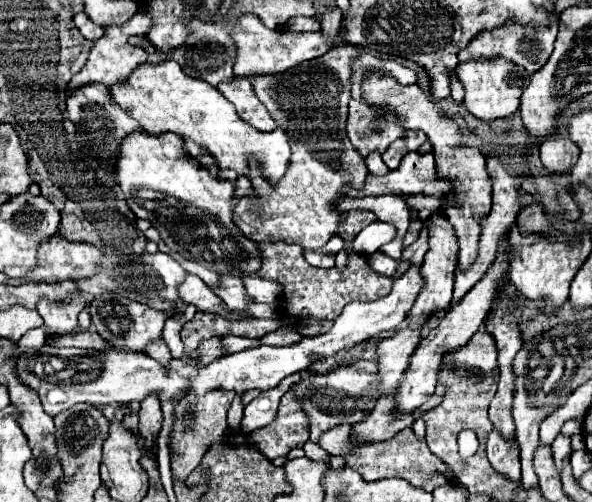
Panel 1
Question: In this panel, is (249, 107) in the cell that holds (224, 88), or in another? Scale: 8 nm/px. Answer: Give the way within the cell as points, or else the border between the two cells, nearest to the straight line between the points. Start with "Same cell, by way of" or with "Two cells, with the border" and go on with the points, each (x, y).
Same cell, by way of (237, 95)

